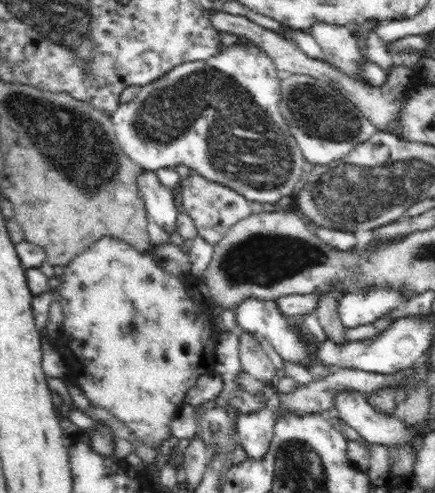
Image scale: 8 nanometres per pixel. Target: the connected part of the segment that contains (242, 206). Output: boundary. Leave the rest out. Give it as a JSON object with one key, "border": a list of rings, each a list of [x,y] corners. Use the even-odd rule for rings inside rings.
{"border":[[[198,173],[181,178],[179,186],[182,206],[184,206],[183,212],[194,221],[197,234],[212,245],[220,242],[236,222],[252,214],[250,207],[252,202],[246,197],[227,186],[205,179]]]}

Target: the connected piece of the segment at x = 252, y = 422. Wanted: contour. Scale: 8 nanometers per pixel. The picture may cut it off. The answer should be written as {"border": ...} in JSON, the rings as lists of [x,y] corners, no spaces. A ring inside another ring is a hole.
{"border":[[[272,391],[263,410],[251,414],[241,414],[237,418],[236,440],[242,445],[248,457],[262,458],[270,446],[273,426],[279,417],[281,396]]]}

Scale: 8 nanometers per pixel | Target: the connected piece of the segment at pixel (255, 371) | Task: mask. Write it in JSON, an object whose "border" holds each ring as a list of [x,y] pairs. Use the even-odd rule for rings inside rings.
{"border":[[[239,326],[235,332],[240,336],[238,353],[240,353],[242,371],[254,376],[261,382],[271,385],[276,368],[258,343],[258,336],[242,331]]]}

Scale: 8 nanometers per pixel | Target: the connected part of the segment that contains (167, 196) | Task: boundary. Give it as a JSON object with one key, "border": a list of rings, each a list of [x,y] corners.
{"border":[[[143,171],[136,177],[139,195],[144,201],[148,220],[162,227],[168,235],[178,230],[176,206],[172,189],[162,185],[156,171]]]}

